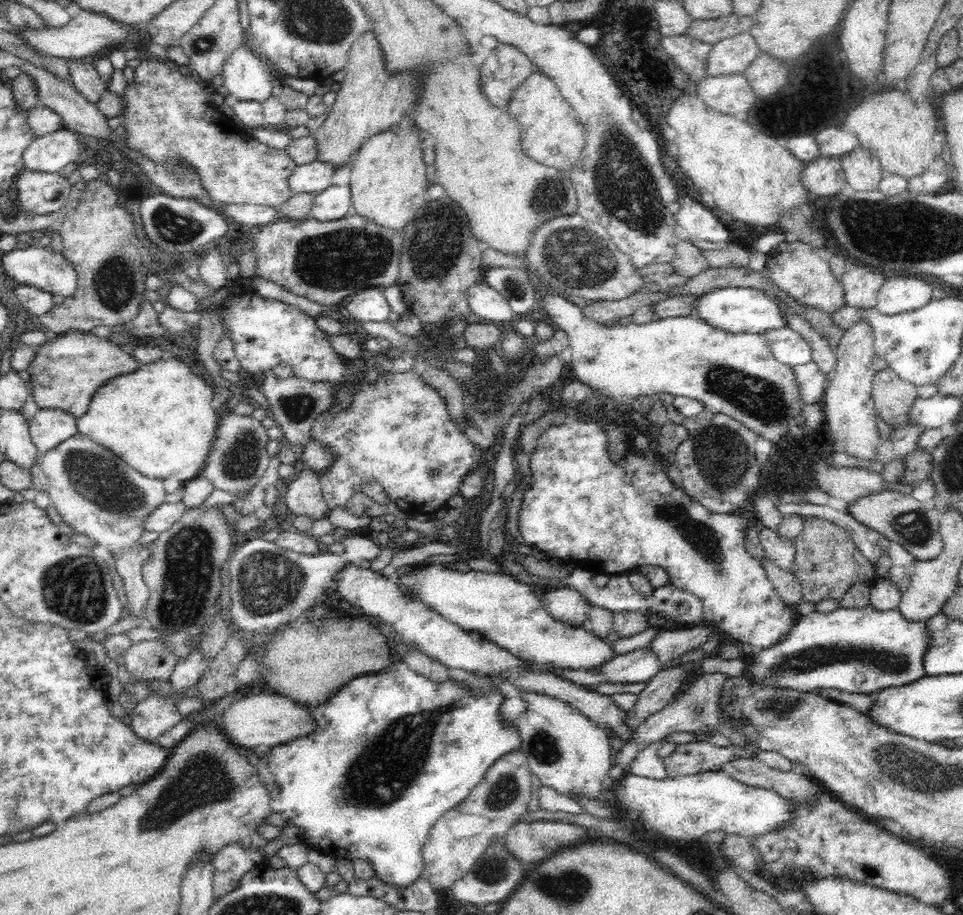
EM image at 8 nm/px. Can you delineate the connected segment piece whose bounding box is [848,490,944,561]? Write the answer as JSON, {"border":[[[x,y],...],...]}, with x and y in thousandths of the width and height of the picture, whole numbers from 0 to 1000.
{"border":[[[917,536],[881,548],[881,558],[899,576],[911,579],[924,590],[934,592],[955,613],[972,610],[978,603],[980,593],[975,583],[978,560],[947,544],[945,540],[937,540],[930,536]]]}

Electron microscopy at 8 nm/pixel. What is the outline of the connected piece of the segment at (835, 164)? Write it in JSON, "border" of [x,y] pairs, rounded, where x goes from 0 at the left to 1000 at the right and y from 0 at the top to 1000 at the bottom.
{"border":[[[852,169],[838,178],[833,189],[833,202],[846,217],[867,213],[880,207],[873,172]]]}

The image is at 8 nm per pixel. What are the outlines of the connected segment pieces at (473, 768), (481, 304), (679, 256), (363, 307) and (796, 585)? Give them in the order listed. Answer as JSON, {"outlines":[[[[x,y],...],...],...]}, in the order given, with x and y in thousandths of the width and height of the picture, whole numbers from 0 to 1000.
{"outlines":[[[[412,722],[409,728],[399,730],[395,734],[386,734],[374,738],[367,742],[352,755],[349,756],[336,770],[322,773],[322,770],[310,770],[318,774],[323,779],[324,786],[329,790],[328,798],[315,807],[280,816],[278,822],[270,822],[268,826],[272,833],[277,835],[278,844],[285,848],[285,857],[291,860],[291,872],[285,878],[285,887],[291,889],[296,895],[301,895],[300,902],[312,904],[316,907],[314,917],[322,917],[322,927],[330,928],[345,934],[350,940],[376,938],[386,944],[390,958],[409,968],[421,969],[428,966],[433,960],[437,958],[440,949],[440,937],[437,932],[437,925],[444,916],[447,906],[452,898],[459,893],[461,887],[467,886],[482,874],[488,864],[503,850],[507,839],[521,828],[528,822],[541,821],[541,807],[538,801],[537,790],[523,792],[519,788],[518,779],[520,770],[526,761],[530,760],[528,753],[520,756],[507,758],[505,763],[491,763],[485,758],[485,754],[479,750],[479,745],[465,743],[465,745],[450,745],[440,738],[434,737],[424,729],[418,722]]],[[[497,307],[485,317],[485,329],[490,341],[490,349],[506,353],[523,354],[536,348],[528,329],[521,320],[509,314],[505,308]]],[[[706,259],[702,267],[701,279],[698,289],[701,292],[701,298],[709,303],[725,302],[727,297],[735,295],[734,282],[731,281],[730,273],[718,267],[713,259]]],[[[398,314],[374,317],[362,326],[358,337],[371,351],[400,352],[405,345]]],[[[796,609],[789,610],[789,615],[795,624],[798,634],[803,638],[810,654],[821,662],[833,658],[833,639],[831,633],[820,623],[810,621],[805,614],[802,614]]]]}

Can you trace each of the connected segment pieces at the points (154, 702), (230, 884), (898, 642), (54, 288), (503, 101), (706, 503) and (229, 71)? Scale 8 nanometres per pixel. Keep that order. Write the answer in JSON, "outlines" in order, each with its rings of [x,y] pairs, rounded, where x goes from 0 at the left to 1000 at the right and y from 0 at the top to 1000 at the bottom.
{"outlines":[[[[160,756],[142,770],[137,783],[137,799],[141,804],[157,813],[164,812],[164,805],[173,798],[190,789],[191,784],[185,778],[184,766],[177,761]]],[[[244,920],[235,922],[221,941],[221,976],[222,981],[228,981],[249,966],[249,960],[264,950],[274,945],[274,932],[272,927],[261,925],[248,925]]],[[[908,661],[893,664],[868,664],[860,670],[849,668],[830,674],[820,693],[802,708],[784,709],[783,715],[774,717],[773,742],[791,745],[799,752],[814,752],[842,756],[856,751],[881,757],[903,760],[925,751],[942,750],[955,741],[963,740],[960,731],[960,715],[968,704],[962,679],[945,679],[935,667],[914,668]]],[[[31,269],[26,273],[12,273],[2,280],[2,293],[6,301],[21,310],[35,313],[44,318],[62,321],[66,326],[75,323],[81,316],[81,302],[75,286],[69,283],[65,275],[55,275],[49,271]]],[[[517,47],[497,72],[501,103],[515,118],[525,119],[532,102],[552,81],[552,68],[540,54]]],[[[733,446],[722,456],[711,457],[708,460],[708,466],[714,469],[714,478],[701,491],[701,503],[708,518],[708,534],[714,539],[714,542],[739,560],[748,562],[776,560],[783,538],[791,529],[791,522],[789,522],[791,510],[783,499],[783,483],[785,483],[787,474],[763,457],[739,450]]],[[[254,50],[236,63],[231,83],[232,93],[247,110],[272,113],[283,103],[283,84],[277,81],[272,67]]]]}

